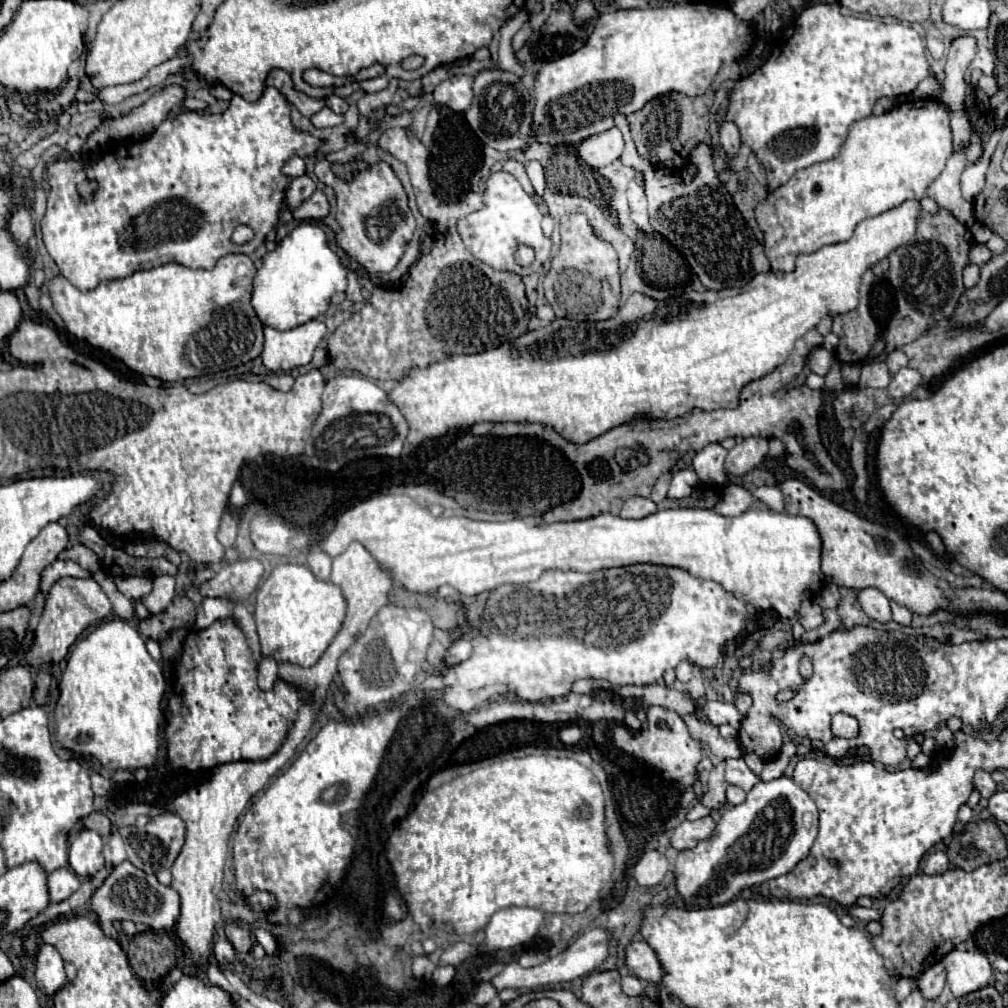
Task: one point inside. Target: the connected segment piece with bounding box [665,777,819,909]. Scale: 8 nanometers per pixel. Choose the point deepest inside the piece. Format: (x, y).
(774, 828)

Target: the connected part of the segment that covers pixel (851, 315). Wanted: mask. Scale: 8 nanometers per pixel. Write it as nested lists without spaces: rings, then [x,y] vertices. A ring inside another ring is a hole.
[[[863,297],[859,299],[859,305],[857,309],[849,311],[849,313],[843,313],[843,315],[837,315],[833,317],[833,329],[831,329],[837,337],[839,337],[839,347],[837,347],[837,357],[845,363],[857,363],[857,361],[863,361],[869,353],[869,349],[873,347],[873,343],[879,339],[879,329],[869,313],[869,299]]]

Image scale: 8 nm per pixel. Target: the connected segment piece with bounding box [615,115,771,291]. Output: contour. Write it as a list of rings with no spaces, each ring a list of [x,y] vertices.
[[[617,115],[615,125],[619,127],[625,141],[625,151],[621,155],[623,165],[629,163],[633,169],[643,171],[645,175],[645,195],[649,201],[651,227],[667,237],[685,255],[691,269],[697,273],[707,289],[723,291],[743,287],[755,275],[771,271],[769,259],[763,253],[763,245],[759,245],[753,231],[747,227],[741,211],[735,207],[731,195],[727,193],[725,185],[719,181],[713,149],[709,145],[699,143],[691,151],[689,161],[697,167],[695,179],[689,185],[681,181],[675,183],[675,175],[669,167],[651,163],[637,153],[625,115]]]

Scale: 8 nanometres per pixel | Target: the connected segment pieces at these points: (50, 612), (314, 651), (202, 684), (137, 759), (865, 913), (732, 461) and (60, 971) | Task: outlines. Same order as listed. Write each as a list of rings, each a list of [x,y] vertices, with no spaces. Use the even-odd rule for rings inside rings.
[[[75,577],[59,579],[47,595],[45,611],[43,611],[43,617],[41,617],[39,627],[35,631],[35,645],[27,653],[29,665],[49,663],[49,661],[58,663],[64,660],[77,637],[89,625],[109,617],[111,611],[113,611],[113,605],[95,579],[75,579]]]
[[[285,563],[275,567],[259,585],[253,617],[263,657],[273,657],[277,663],[313,667],[343,623],[345,599],[339,587],[329,581],[315,579],[309,567]]]
[[[217,621],[209,629],[193,629],[183,643],[183,655],[175,671],[173,695],[169,699],[169,723],[165,727],[169,763],[173,769],[183,767],[187,771],[197,771],[213,769],[231,761],[267,759],[267,755],[283,743],[283,735],[287,735],[287,727],[291,727],[291,719],[295,719],[295,711],[303,699],[305,691],[287,687],[283,681],[277,681],[269,693],[257,687],[255,661],[251,659],[243,631],[233,621]]]
[[[123,619],[105,621],[71,651],[59,681],[55,737],[65,749],[93,755],[109,771],[151,767],[159,747],[163,691],[163,671],[151,659],[139,631]]]
[[[851,907],[851,915],[859,921],[879,921],[881,919],[881,911],[877,909],[865,909],[865,907]]]
[[[747,437],[729,451],[725,459],[725,471],[731,475],[745,475],[753,467],[757,467],[765,459],[765,455],[767,455],[767,439]]]
[[[43,945],[37,955],[37,967],[35,967],[35,979],[39,991],[45,995],[55,995],[63,987],[67,987],[71,981],[65,975],[63,959],[51,945]]]

